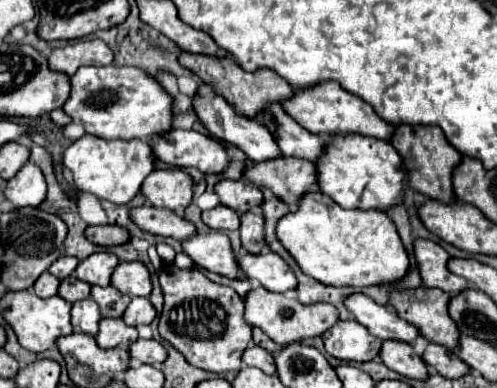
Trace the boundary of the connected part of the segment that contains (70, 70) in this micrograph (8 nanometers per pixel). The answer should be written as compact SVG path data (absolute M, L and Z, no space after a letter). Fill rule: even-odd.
M80 40L76 44L68 44L64 48L52 50L48 62L50 62L52 70L72 76L72 74L76 74L76 70L80 66L112 64L114 54L112 54L112 48L102 40Z

